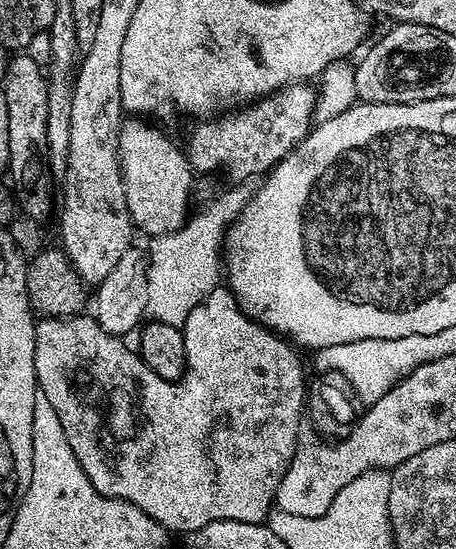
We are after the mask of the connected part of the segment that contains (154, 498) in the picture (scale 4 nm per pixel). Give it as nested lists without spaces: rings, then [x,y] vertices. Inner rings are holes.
[[[218,285],[192,313],[181,328],[185,337],[187,354],[187,374],[182,379],[169,380],[157,377],[149,365],[140,359],[136,352],[130,351],[123,344],[122,338],[111,335],[101,329],[99,322],[90,314],[80,313],[66,317],[43,317],[35,324],[35,381],[37,390],[53,405],[61,420],[61,429],[65,429],[65,441],[73,449],[73,457],[81,461],[85,477],[102,495],[111,499],[124,499],[153,517],[161,526],[172,533],[188,531],[194,533],[213,521],[245,521],[246,523],[263,523],[275,507],[275,490],[281,485],[285,473],[291,464],[291,458],[297,445],[299,428],[305,419],[305,400],[308,398],[308,384],[303,384],[303,363],[299,360],[300,352],[284,336],[276,335],[268,327],[263,327],[239,307],[235,294],[226,285]]]

